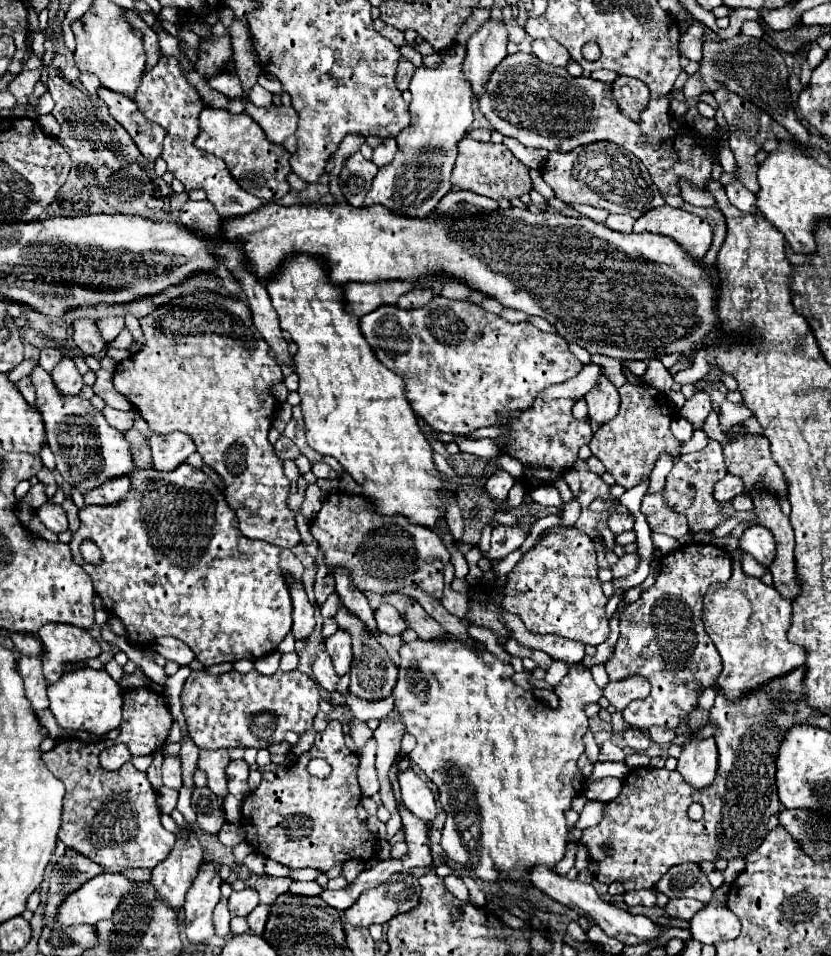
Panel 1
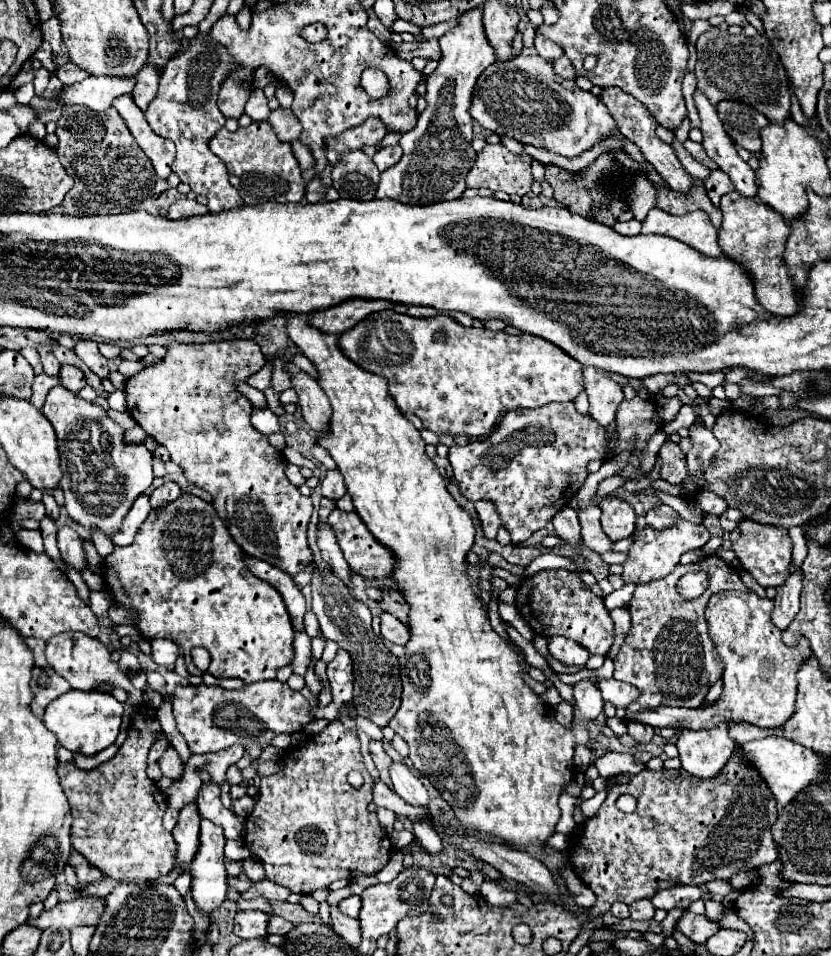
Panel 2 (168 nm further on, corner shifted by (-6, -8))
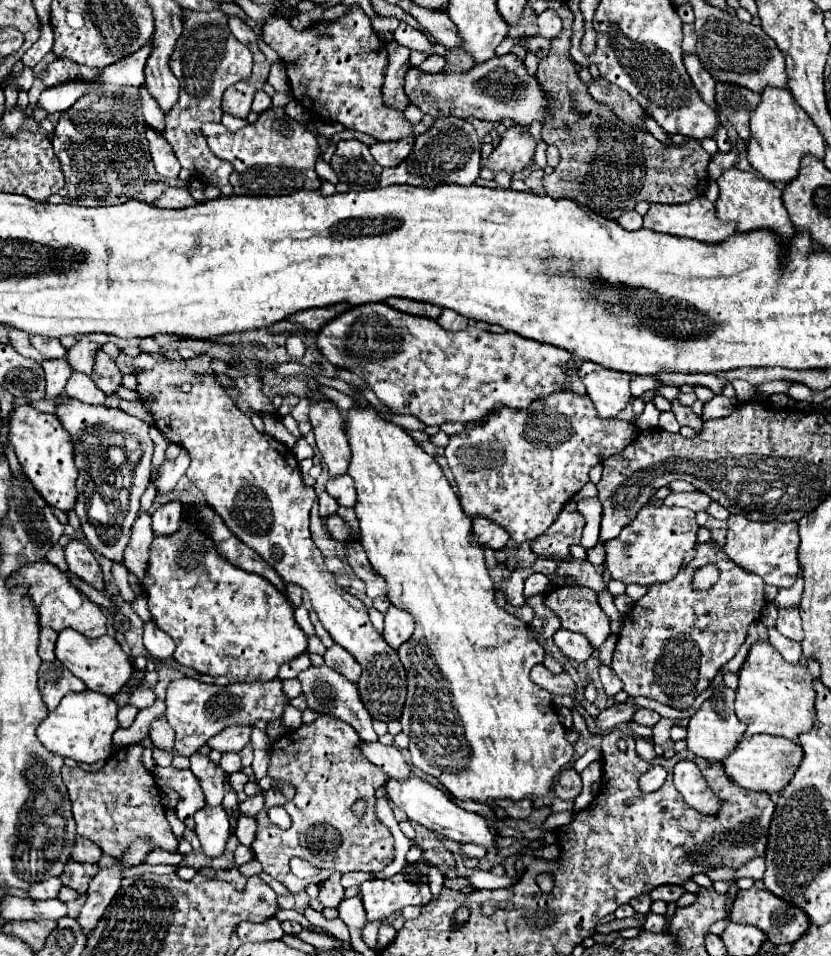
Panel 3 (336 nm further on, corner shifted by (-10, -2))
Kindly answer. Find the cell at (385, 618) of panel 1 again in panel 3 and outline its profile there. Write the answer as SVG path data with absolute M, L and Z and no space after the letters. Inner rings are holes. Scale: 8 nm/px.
M389 607L385 613L385 631L383 637L385 641L397 649L401 643L405 643L413 633L413 619L411 615L407 615L407 611L397 609L397 607Z

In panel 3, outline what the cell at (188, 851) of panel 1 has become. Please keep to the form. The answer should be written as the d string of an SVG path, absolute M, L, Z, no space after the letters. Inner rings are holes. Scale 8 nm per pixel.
M153 767L153 775L159 785L167 785L179 793L179 803L175 807L177 817L187 825L187 829L195 829L193 815L205 807L205 797L199 787L199 779L191 773L191 769L175 769L175 767Z

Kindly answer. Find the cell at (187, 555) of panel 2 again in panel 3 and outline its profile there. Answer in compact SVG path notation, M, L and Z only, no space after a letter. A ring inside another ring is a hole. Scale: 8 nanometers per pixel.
M191 517L181 521L175 535L153 537L141 589L145 591L153 621L177 643L173 655L175 661L185 667L193 667L199 673L207 673L211 677L223 675L229 681L271 681L277 677L283 663L295 659L307 649L307 635L297 625L287 597L267 583L267 579L227 563L227 559L215 551L215 543L199 531L199 523Z

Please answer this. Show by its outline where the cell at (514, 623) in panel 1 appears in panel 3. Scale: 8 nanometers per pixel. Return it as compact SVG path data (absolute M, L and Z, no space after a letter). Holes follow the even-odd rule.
M559 629L553 635L553 641L555 641L555 645L561 649L561 653L567 659L577 661L577 663L587 661L589 655L593 653L591 643L581 633L573 633L573 631L567 631L567 629Z

